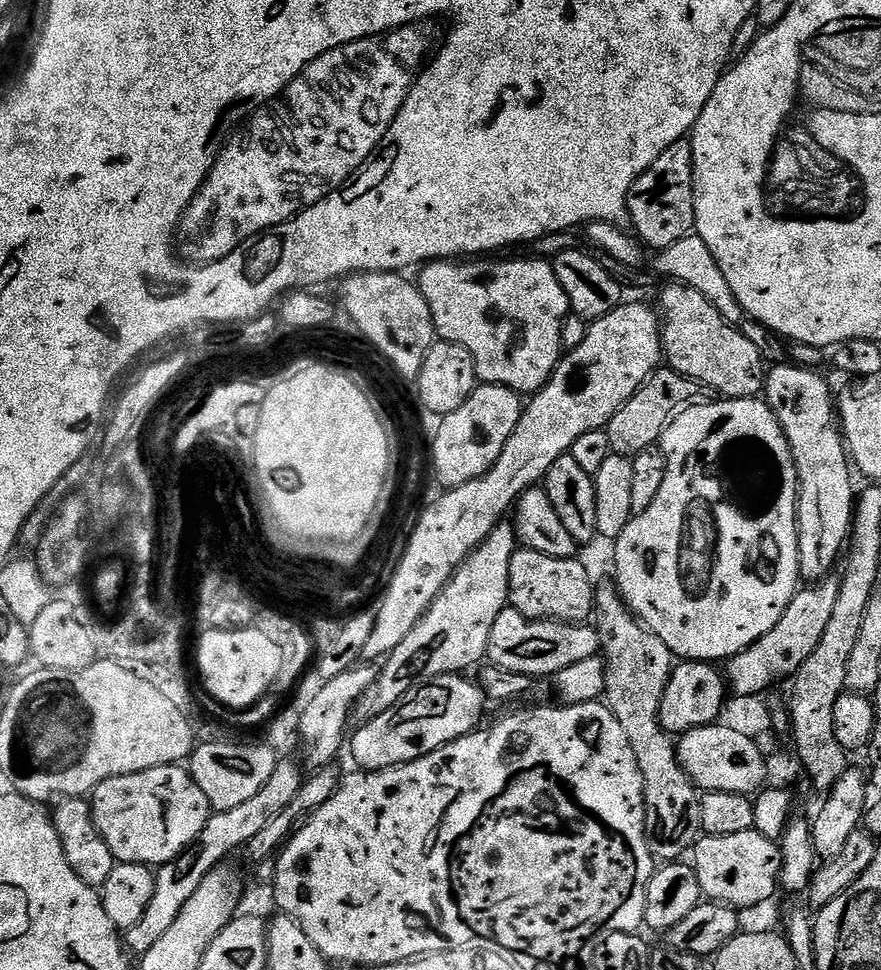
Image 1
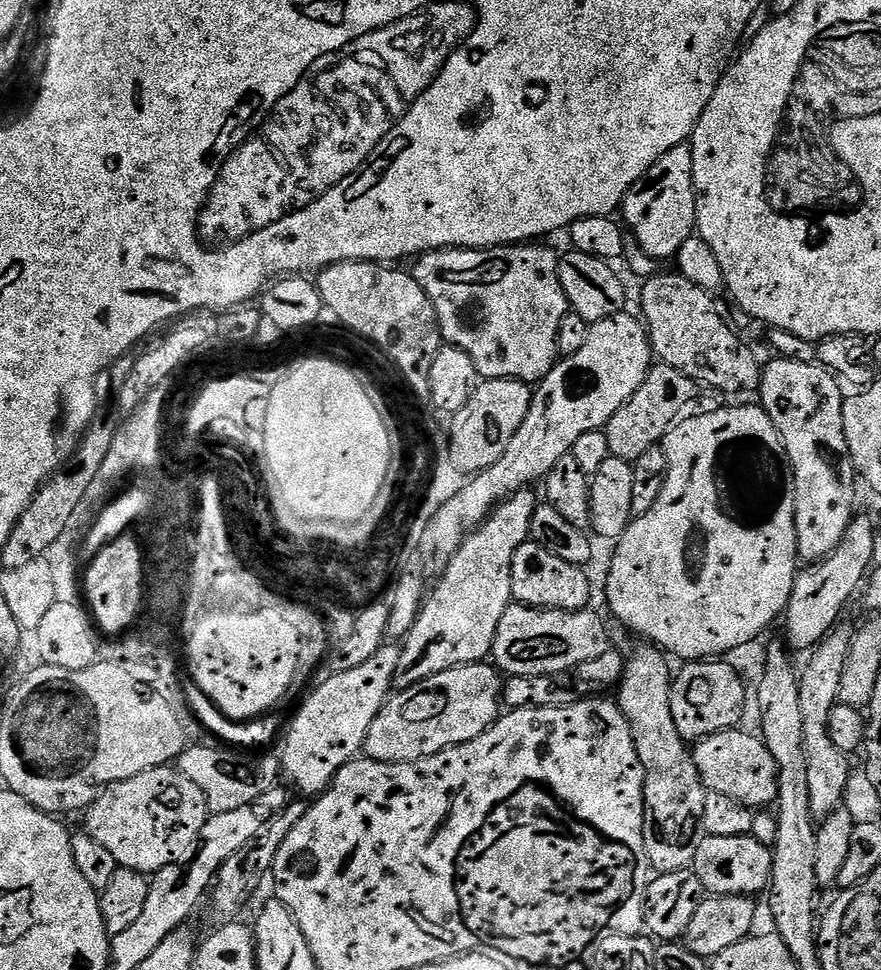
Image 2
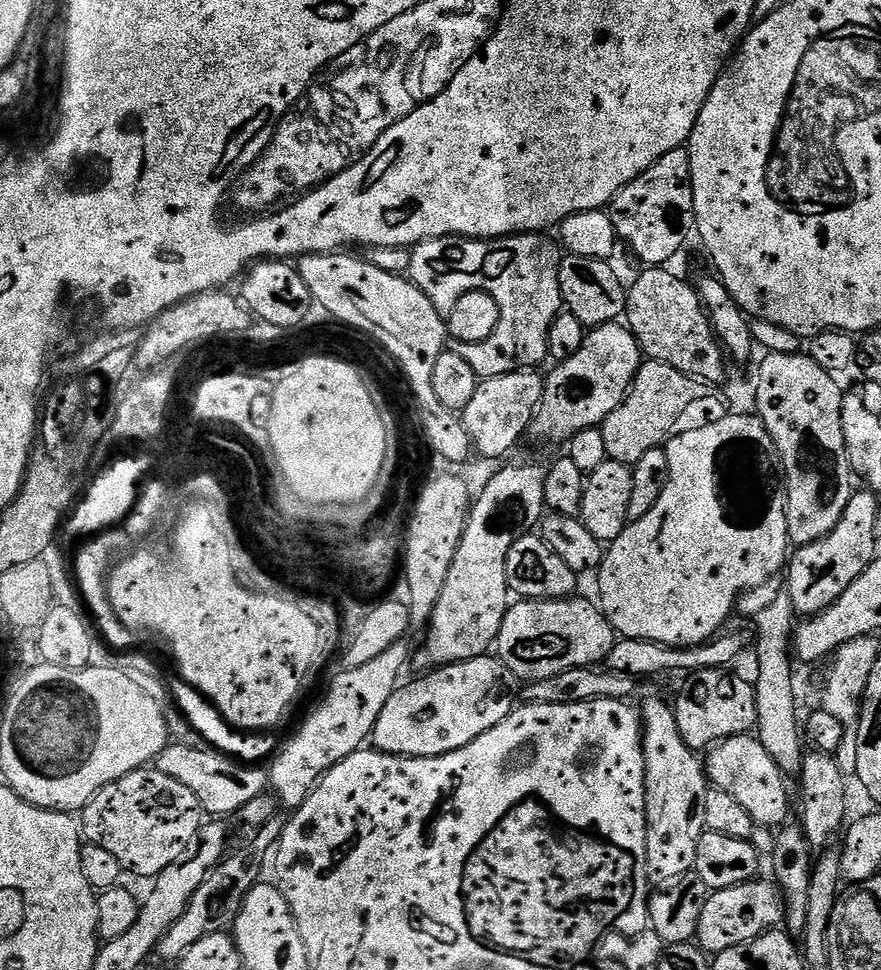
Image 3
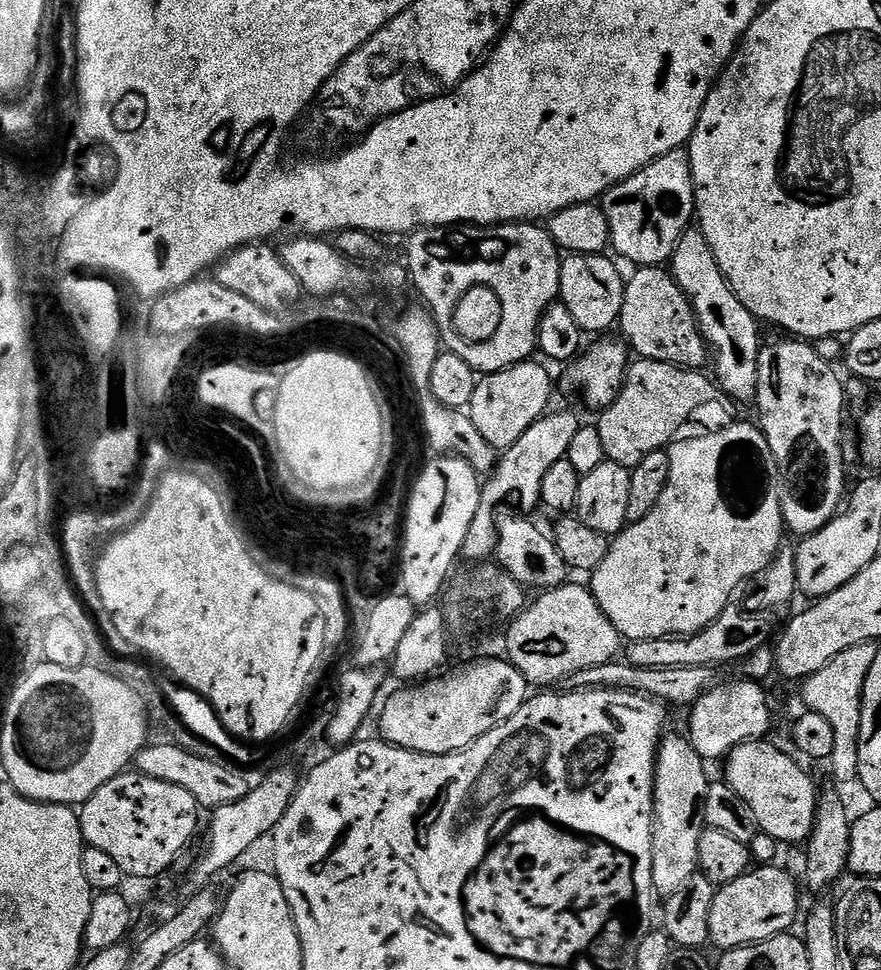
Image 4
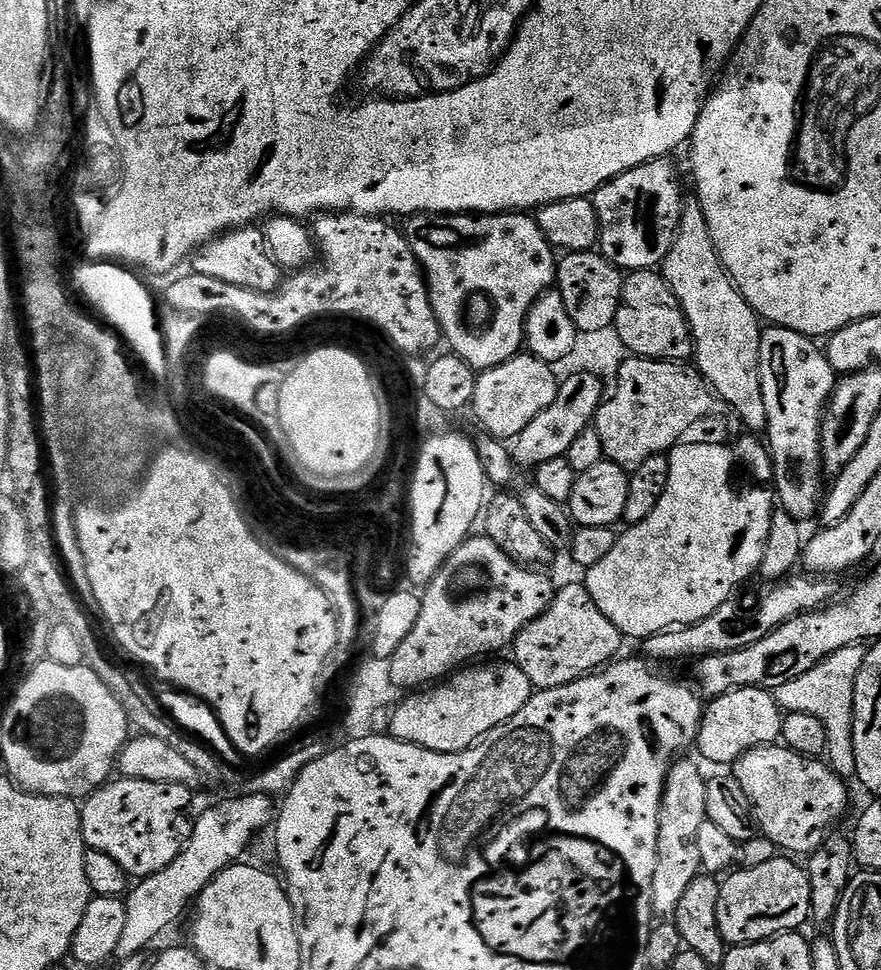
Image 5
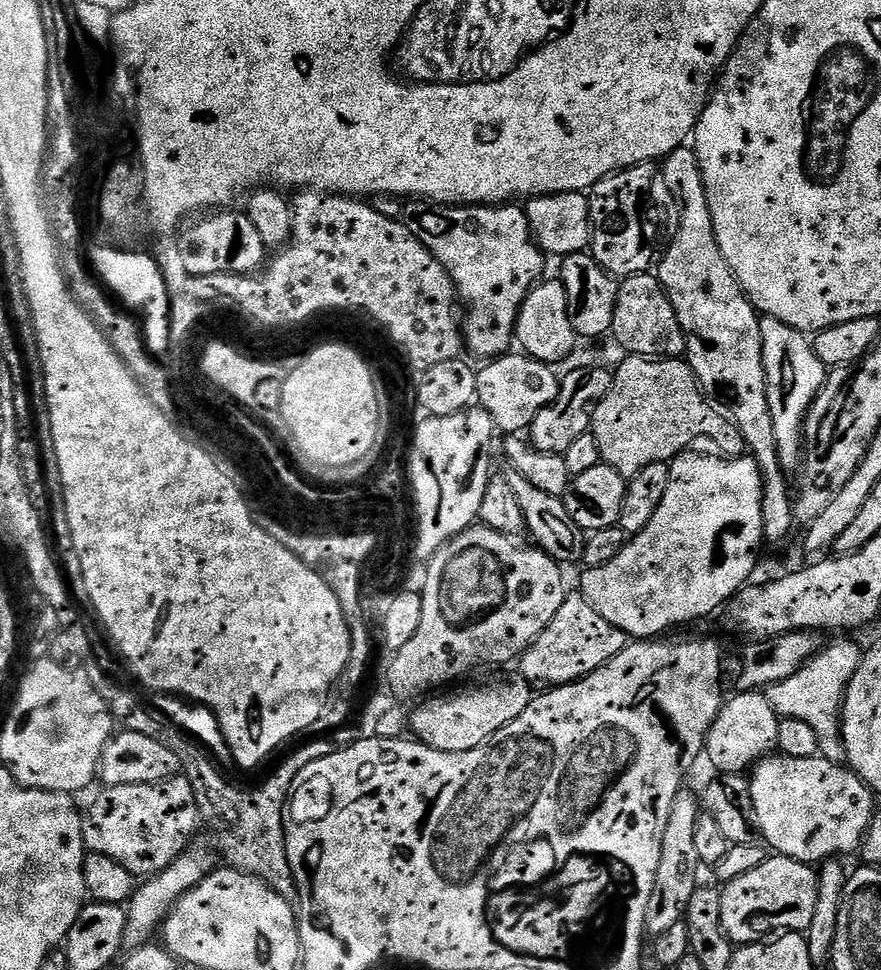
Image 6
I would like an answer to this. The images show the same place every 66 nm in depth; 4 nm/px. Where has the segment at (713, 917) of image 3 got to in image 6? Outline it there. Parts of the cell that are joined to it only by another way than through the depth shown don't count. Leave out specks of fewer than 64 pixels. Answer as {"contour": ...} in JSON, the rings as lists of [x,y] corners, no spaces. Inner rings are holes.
{"contour":[[[779,854],[769,855],[762,866],[720,888],[722,930],[736,946],[759,944],[773,934],[807,933],[814,918],[814,906],[818,906],[817,875],[813,865]]]}

